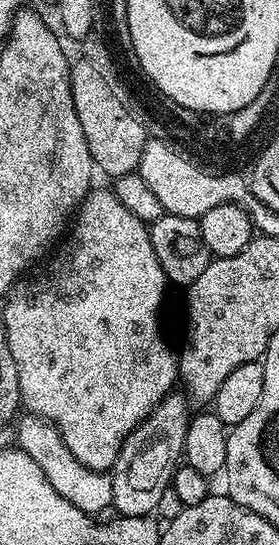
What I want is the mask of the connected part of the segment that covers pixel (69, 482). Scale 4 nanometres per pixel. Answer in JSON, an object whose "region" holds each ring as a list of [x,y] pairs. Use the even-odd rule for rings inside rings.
{"region":[[[28,414],[22,415],[16,424],[16,447],[22,448],[31,458],[35,458],[35,462],[39,466],[39,470],[43,470],[47,482],[51,482],[51,486],[55,486],[55,490],[59,490],[59,494],[63,494],[63,498],[67,498],[67,502],[71,502],[79,510],[90,514],[97,514],[100,508],[108,509],[112,505],[111,475],[83,466],[83,462],[79,462],[79,458],[75,458],[75,454],[71,454],[71,450],[67,450],[67,446],[54,424],[44,420],[42,416]]]}

